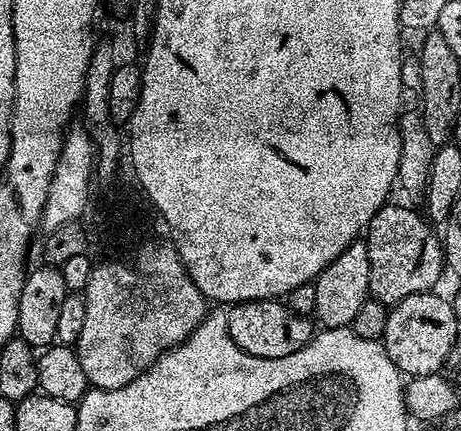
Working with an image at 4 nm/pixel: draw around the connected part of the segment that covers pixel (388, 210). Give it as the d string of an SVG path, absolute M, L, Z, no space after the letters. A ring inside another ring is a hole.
M388 202L374 215L364 236L368 246L370 296L387 306L399 304L408 294L431 291L442 276L442 268L444 272L444 244L434 237L427 217L421 211L413 212L394 203Z

